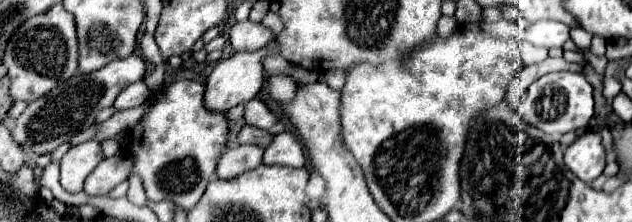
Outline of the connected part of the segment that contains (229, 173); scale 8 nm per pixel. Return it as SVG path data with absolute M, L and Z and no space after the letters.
M241 144L237 148L227 148L217 162L217 176L229 180L235 178L237 174L243 174L245 170L253 170L261 166L263 152L265 150L255 144Z

